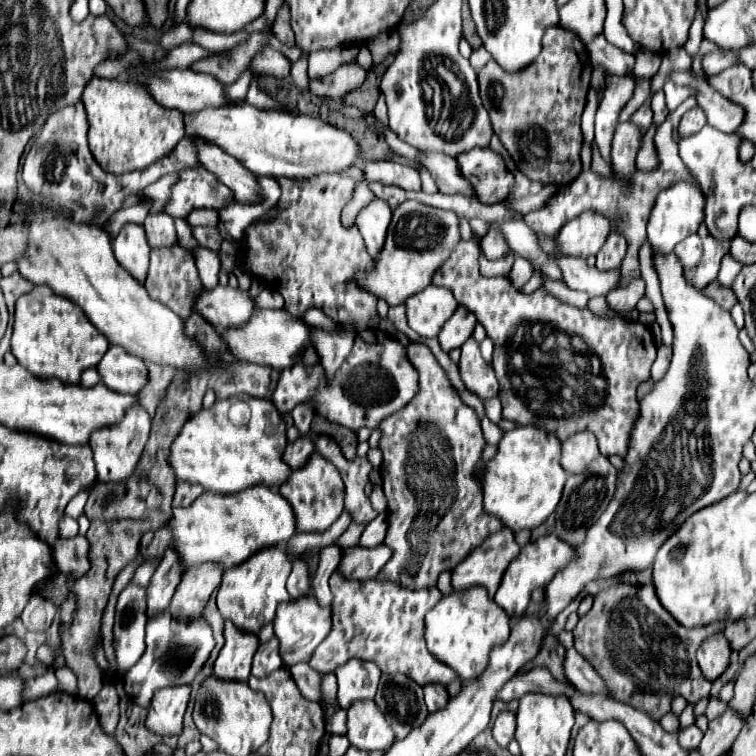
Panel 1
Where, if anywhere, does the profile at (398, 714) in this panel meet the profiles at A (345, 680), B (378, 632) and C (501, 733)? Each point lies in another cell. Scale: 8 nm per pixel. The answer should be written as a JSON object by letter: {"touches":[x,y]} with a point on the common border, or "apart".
{"A":{"touches":[377,686]},"B":{"touches":[404,674]},"C":"apart"}

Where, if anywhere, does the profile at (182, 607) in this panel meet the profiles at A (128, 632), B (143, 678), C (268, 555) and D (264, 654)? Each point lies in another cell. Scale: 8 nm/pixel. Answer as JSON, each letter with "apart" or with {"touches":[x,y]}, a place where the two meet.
{"A":"apart","B":{"touches":[182,619]},"C":{"touches":[221,578]},"D":"apart"}

